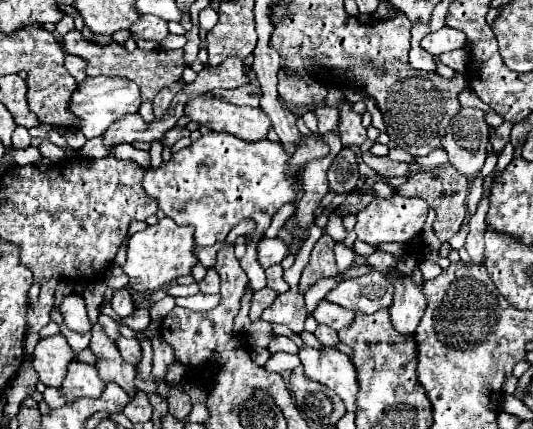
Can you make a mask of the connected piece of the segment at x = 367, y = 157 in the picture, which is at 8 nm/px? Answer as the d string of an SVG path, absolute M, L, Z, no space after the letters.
M363 153L363 161L375 169L377 173L381 173L383 177L391 179L391 177L399 177L399 175L407 175L409 173L409 163L395 163L389 157L375 157L371 153Z

